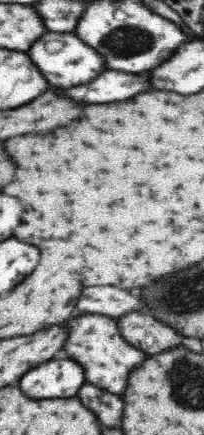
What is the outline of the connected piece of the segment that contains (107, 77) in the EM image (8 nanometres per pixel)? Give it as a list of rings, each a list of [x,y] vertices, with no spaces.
[[[107,70],[97,80],[77,86],[77,88],[55,88],[67,96],[71,96],[77,102],[89,102],[89,104],[107,104],[107,102],[121,102],[129,100],[141,92],[151,90],[151,82],[145,76],[139,74],[123,74]]]

